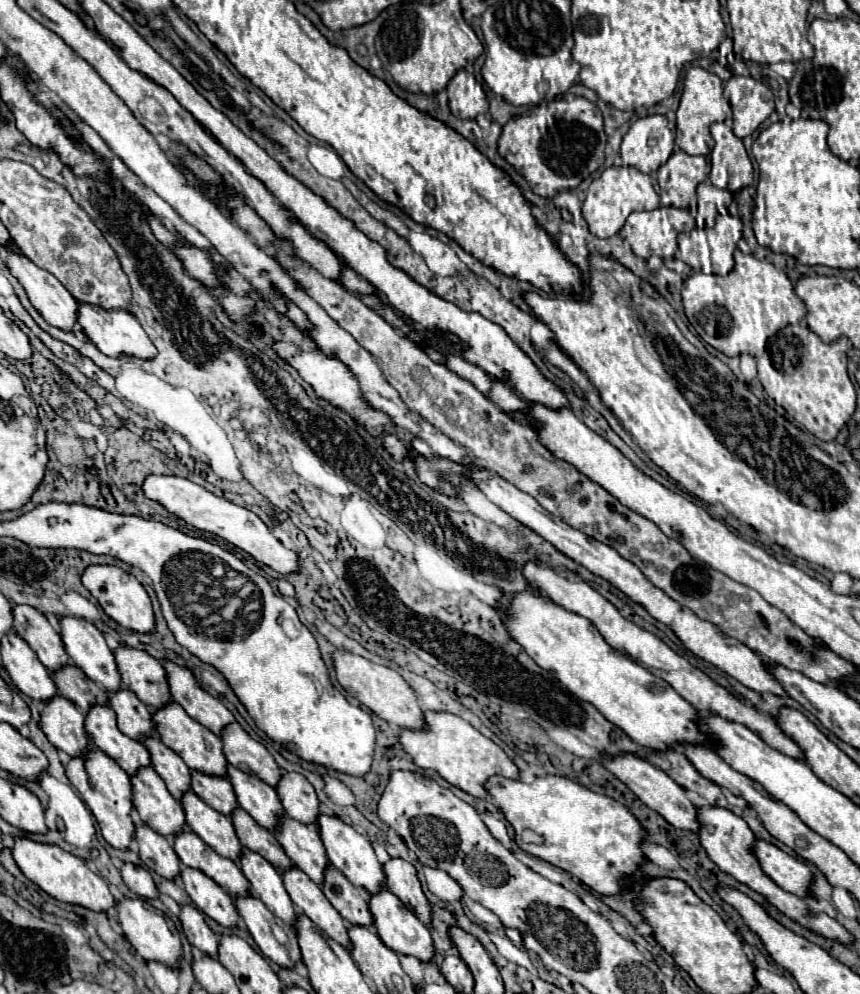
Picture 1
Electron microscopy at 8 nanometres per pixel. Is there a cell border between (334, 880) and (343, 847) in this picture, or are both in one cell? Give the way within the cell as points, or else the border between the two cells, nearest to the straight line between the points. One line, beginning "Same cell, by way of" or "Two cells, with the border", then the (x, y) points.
Two cells, with the border (330, 865), (333, 865), (339, 872), (342, 872), (351, 884), (365, 889), (368, 895), (370, 895)

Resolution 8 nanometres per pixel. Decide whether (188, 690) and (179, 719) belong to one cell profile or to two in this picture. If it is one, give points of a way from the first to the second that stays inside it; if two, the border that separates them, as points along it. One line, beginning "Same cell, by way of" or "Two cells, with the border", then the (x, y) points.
Two cells, with the border (172, 701), (180, 704), (183, 710), (191, 718), (197, 720), (199, 724), (211, 730), (218, 737), (221, 737)

